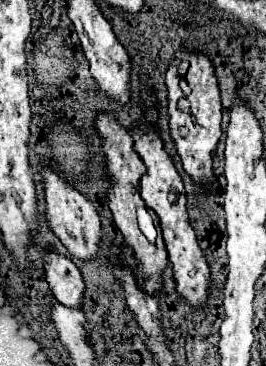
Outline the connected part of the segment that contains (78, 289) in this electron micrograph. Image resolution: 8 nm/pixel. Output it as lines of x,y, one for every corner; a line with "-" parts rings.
49,253
45,257
45,275
49,281
51,293
59,303
63,303
71,309
83,307
85,281
83,281
81,271
77,269
77,265
69,257

